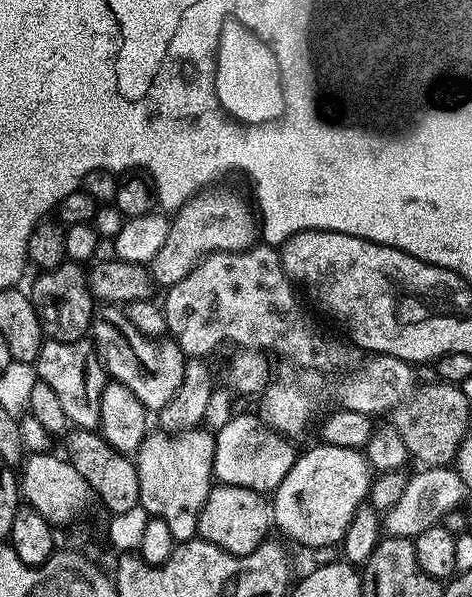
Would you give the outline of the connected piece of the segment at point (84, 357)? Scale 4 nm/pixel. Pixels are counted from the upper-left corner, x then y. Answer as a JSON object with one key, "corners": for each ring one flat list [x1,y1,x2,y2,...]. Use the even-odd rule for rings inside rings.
{"corners":[[44,340,39,352,37,368,39,368,38,380,53,389,57,399,61,402,61,407,65,407,68,422,80,429,98,430,102,391,108,385,109,378,90,340]]}

